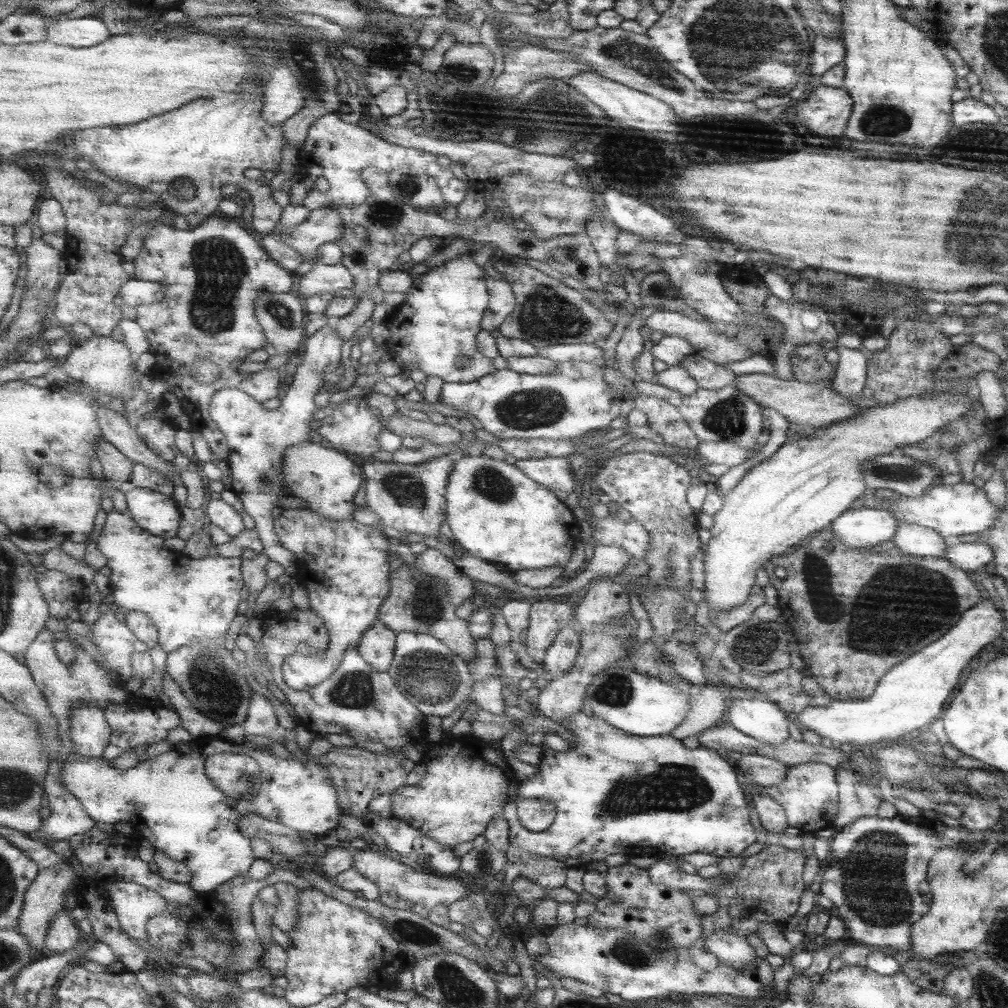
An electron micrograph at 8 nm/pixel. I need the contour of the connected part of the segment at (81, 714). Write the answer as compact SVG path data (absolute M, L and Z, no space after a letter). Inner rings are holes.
M81 706L73 714L73 746L75 754L83 758L101 760L107 746L111 746L113 728L107 722L105 708L101 706Z

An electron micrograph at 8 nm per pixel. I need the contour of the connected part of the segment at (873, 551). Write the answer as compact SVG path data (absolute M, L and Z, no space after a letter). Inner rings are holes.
M823 530L823 532L817 532L809 538L805 538L803 542L799 542L799 546L779 558L771 558L771 562L767 562L767 566L763 566L763 570L769 574L769 584L775 586L777 590L777 608L781 610L781 616L785 618L785 624L791 628L791 636L795 638L795 644L799 648L799 656L801 660L805 662L805 668L803 672L807 672L813 682L823 690L827 692L827 696L831 700L861 700L861 698L869 698L875 690L875 684L877 680L897 662L901 662L905 656L913 654L915 650L921 650L923 646L931 644L935 638L939 638L941 634L945 634L963 614L965 610L973 608L975 604L983 602L981 598L981 592L977 592L975 588L975 582L969 580L969 576L965 574L965 570L957 570L955 566L951 566L947 560L941 560L941 558L917 558L915 562L911 562L911 556L909 554L903 554L901 550L895 550L895 546L891 546L891 542L883 542L879 546L873 546L873 548L865 548L865 550L849 550L845 546L839 546L839 542L831 536L829 530ZM775 566L781 566L785 570L785 580L777 580L773 576L773 568Z

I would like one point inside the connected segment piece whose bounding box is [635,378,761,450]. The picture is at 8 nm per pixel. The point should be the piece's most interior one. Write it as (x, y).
(727, 415)

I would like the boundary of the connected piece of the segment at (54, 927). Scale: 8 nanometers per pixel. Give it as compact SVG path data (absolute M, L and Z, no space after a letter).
M71 910L59 912L57 918L53 920L49 934L47 934L47 946L45 946L45 956L55 956L55 954L67 954L77 950L81 942L81 930L77 922L71 918Z

